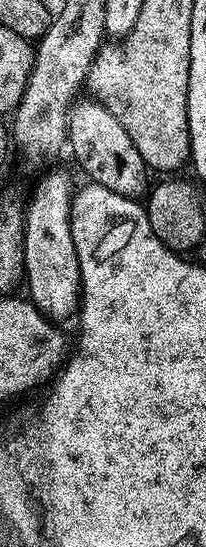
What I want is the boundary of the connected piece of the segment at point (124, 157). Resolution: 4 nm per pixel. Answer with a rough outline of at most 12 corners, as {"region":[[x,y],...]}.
{"region":[[75,100],[68,149],[89,180],[137,198],[148,166],[116,115]]}

